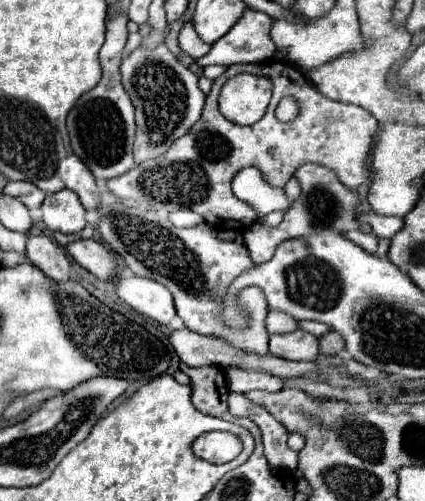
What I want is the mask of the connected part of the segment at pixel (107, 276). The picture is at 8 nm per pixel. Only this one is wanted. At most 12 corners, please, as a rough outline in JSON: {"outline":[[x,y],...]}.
{"outline":[[76,240],[66,250],[98,280],[114,280],[118,260],[96,240]]}

